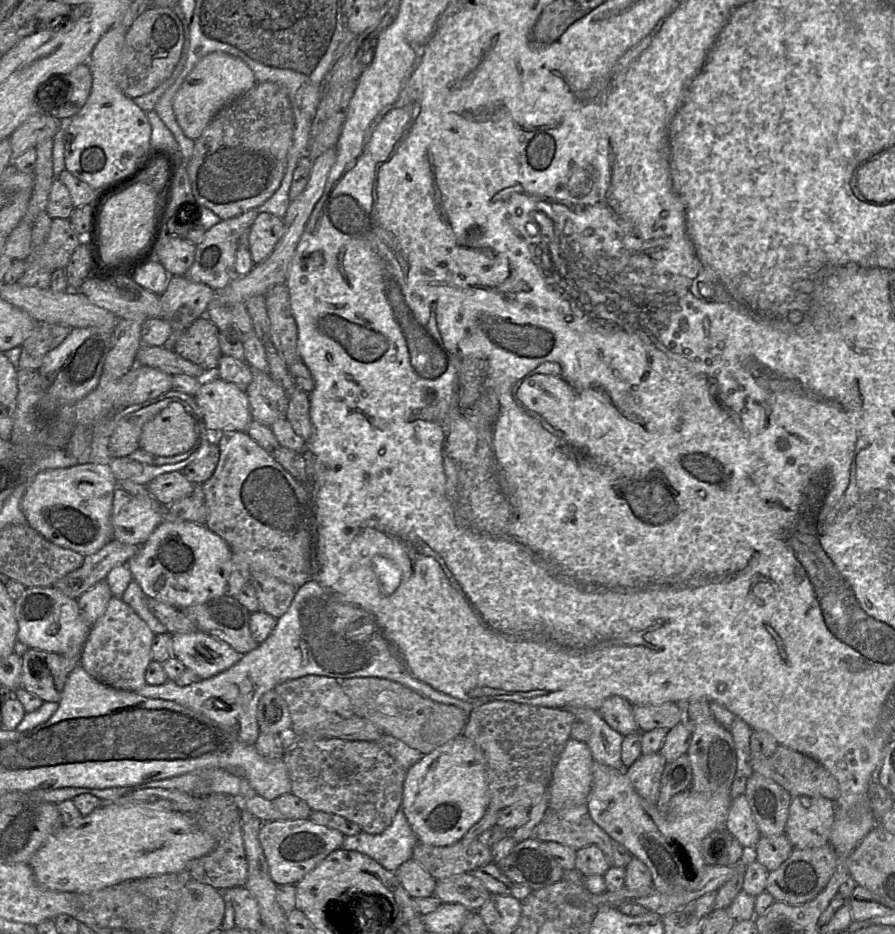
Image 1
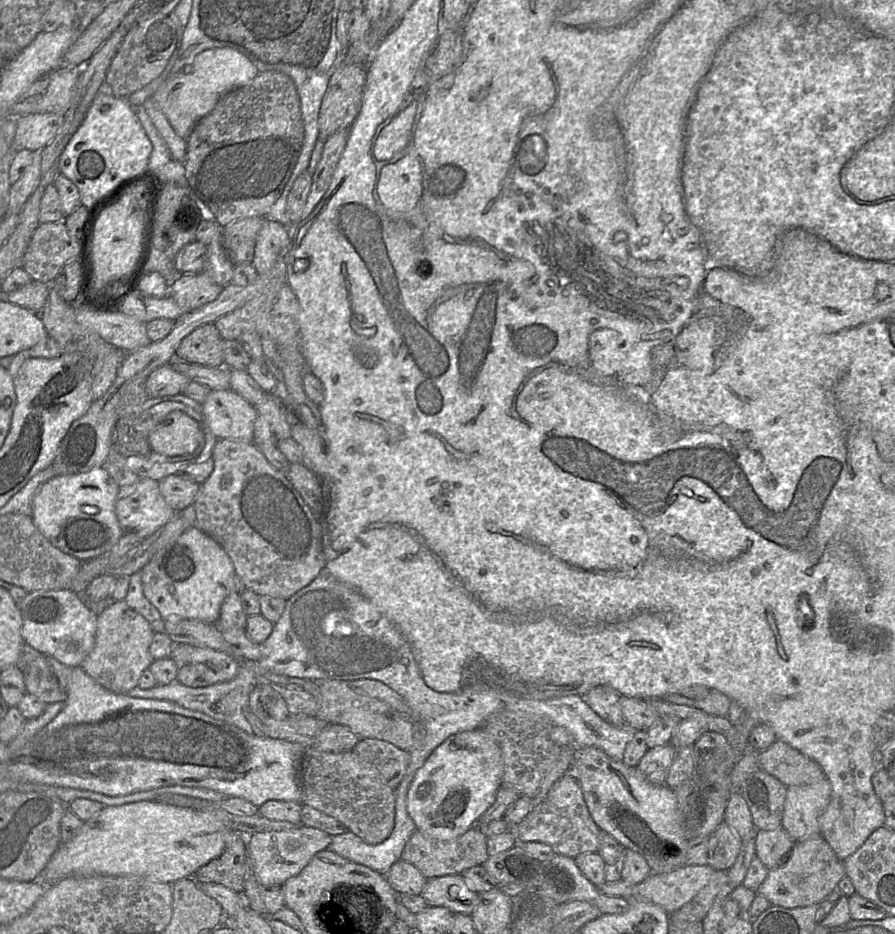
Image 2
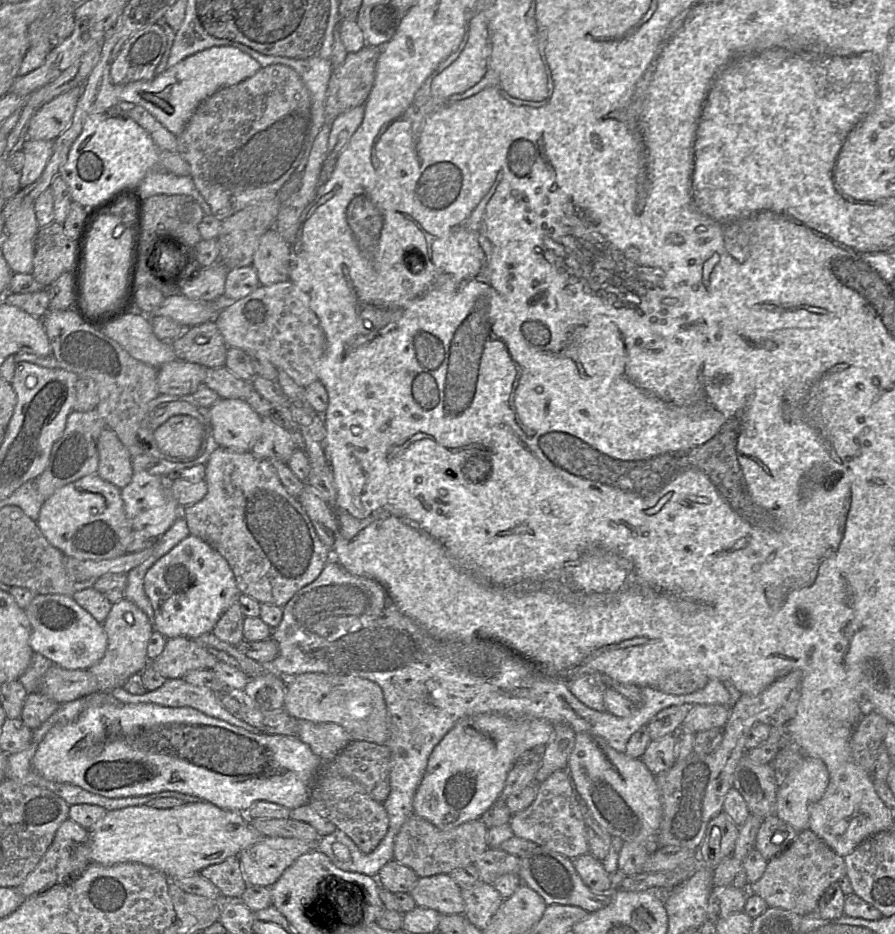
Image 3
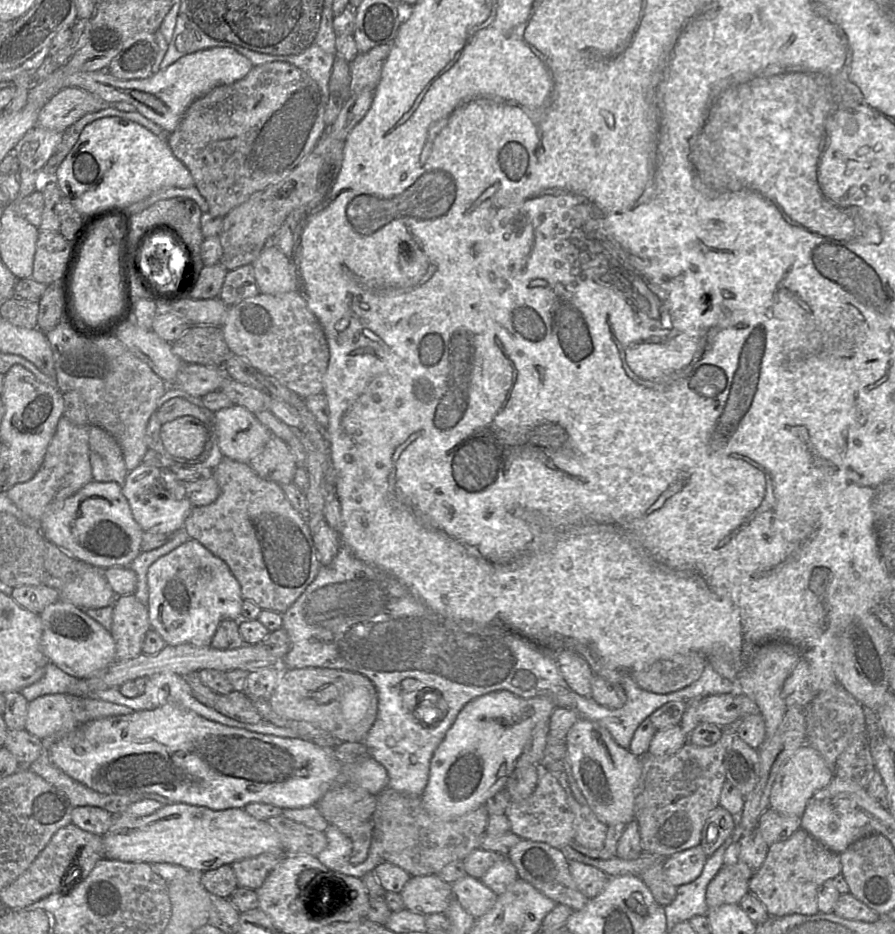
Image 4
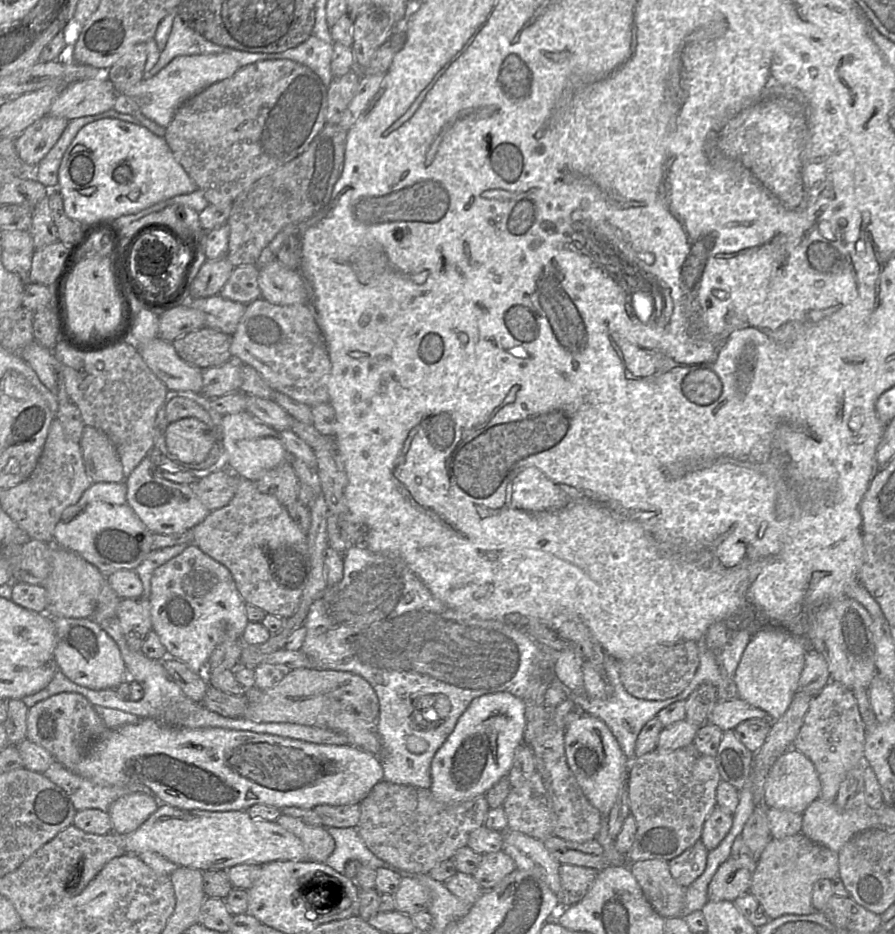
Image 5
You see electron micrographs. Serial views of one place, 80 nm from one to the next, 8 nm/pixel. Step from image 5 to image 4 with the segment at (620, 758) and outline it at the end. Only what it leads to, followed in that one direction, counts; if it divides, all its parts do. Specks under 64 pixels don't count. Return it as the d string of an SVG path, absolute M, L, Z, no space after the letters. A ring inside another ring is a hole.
M578 718L566 736L567 756L576 784L603 824L624 824L635 819L635 801L641 781L641 759L617 745L609 732L586 718Z

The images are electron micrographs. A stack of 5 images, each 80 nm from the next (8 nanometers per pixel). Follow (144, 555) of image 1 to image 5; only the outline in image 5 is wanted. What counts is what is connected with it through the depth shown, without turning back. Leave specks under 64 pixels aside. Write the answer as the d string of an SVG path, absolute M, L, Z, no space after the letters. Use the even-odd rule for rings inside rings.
M194 543L154 571L149 603L152 630L159 636L167 655L198 673L204 673L211 654L219 644L241 640L249 621L245 614L246 603L230 571Z

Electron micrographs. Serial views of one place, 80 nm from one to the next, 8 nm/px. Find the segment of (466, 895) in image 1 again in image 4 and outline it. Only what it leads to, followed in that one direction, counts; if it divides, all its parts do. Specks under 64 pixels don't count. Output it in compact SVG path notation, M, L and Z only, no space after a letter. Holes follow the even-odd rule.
M438 875L411 876L400 894L405 909L422 915L444 913L454 898L451 884Z

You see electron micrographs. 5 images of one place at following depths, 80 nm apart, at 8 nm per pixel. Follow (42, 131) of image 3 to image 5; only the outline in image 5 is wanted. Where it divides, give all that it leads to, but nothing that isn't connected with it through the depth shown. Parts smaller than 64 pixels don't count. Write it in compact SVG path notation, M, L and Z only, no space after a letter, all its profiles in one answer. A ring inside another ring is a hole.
M105 73L79 80L61 90L53 101L49 113L52 116L75 118L96 115L110 110L116 101L117 91Z

